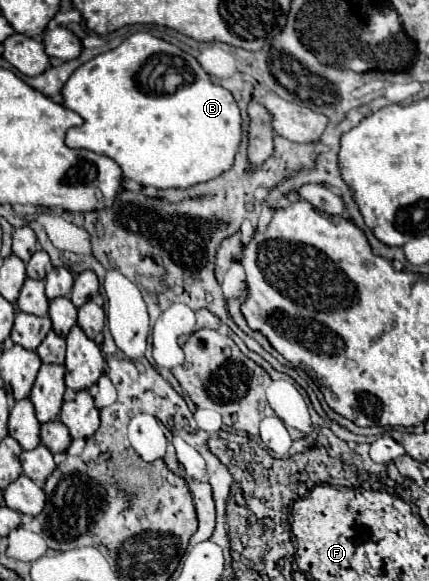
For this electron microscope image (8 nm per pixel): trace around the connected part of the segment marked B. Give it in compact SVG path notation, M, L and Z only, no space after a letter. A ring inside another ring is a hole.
M145 31L127 37L117 49L81 65L65 83L63 97L63 105L85 119L81 127L67 131L67 145L109 155L121 165L123 177L147 187L185 189L229 171L243 137L243 117L233 93L213 83L193 55Z

